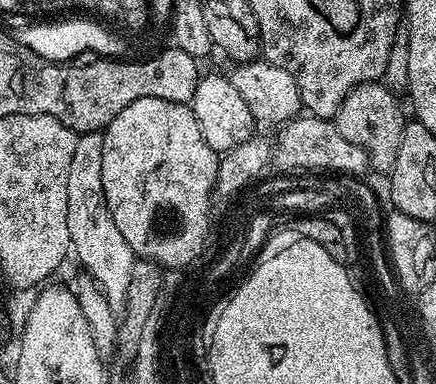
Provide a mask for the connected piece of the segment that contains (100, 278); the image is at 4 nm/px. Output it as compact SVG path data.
M81 133L72 154L72 166L68 166L68 234L73 255L78 255L82 268L100 285L111 310L121 314L125 310L126 292L136 257L108 210L101 177L102 161L102 133Z

